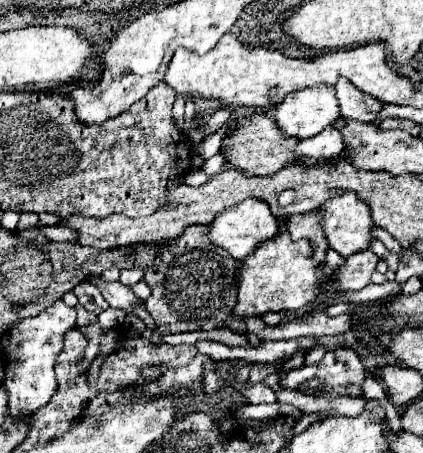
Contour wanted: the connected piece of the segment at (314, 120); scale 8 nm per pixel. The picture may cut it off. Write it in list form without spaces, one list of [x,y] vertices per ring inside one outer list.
[[[318,84],[296,90],[274,110],[274,120],[282,132],[294,138],[310,138],[340,118],[334,88]]]

